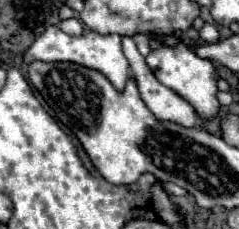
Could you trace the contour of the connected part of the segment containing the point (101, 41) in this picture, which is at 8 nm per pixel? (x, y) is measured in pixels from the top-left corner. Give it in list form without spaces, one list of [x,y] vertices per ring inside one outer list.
[[[49,26],[23,54],[23,60],[27,64],[41,60],[41,62],[75,62],[87,68],[93,68],[97,72],[101,72],[117,90],[123,90],[127,80],[129,80],[129,62],[125,58],[125,54],[121,52],[121,40],[119,36],[101,36],[93,30],[85,32],[85,36],[75,38],[65,34],[59,26]]]

